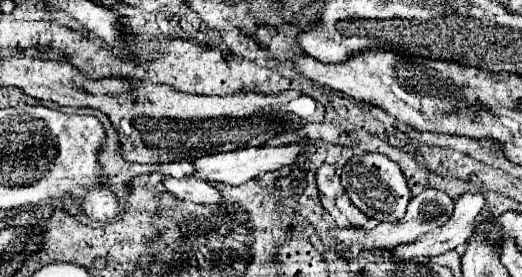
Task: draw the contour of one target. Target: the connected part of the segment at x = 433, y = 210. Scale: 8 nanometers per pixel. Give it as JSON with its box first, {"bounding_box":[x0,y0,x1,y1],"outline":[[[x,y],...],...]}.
{"bounding_box":[334,187,454,259],"outline":[[[428,187],[428,189],[424,189],[420,195],[416,195],[412,201],[410,201],[410,205],[408,205],[408,211],[406,211],[406,215],[404,215],[404,219],[400,219],[400,221],[396,221],[396,223],[380,223],[380,225],[376,225],[374,229],[362,229],[362,227],[344,227],[344,229],[334,229],[334,235],[336,235],[336,239],[340,239],[344,245],[360,245],[362,249],[366,249],[366,251],[374,251],[376,253],[376,257],[380,257],[380,259],[384,259],[386,257],[386,249],[390,249],[390,247],[396,247],[396,245],[402,245],[402,243],[412,243],[414,239],[418,239],[420,235],[424,235],[424,233],[428,233],[428,231],[434,231],[434,229],[438,229],[440,225],[444,225],[450,217],[452,217],[452,213],[454,213],[454,199],[448,195],[448,193],[444,193],[444,191],[440,191],[440,189],[432,189],[432,187]]]}

